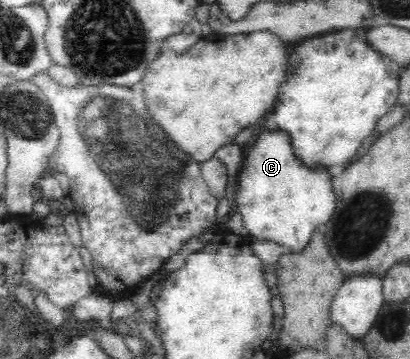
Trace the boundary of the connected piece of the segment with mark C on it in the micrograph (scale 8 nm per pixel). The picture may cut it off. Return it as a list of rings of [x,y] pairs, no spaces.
[[[259,132],[256,141],[245,148],[235,201],[249,235],[299,253],[307,247],[312,234],[331,219],[337,197],[327,167],[308,169],[294,157],[290,145],[285,132]]]

